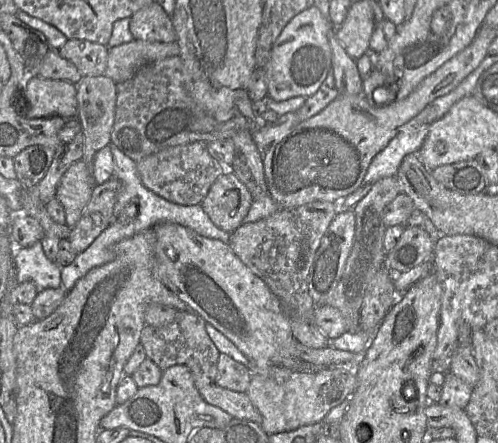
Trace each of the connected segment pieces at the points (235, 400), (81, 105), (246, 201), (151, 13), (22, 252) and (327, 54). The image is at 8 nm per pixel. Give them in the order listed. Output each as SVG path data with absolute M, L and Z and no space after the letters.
M178 311L174 320L167 325L144 327L140 343L147 358L153 360L163 371L174 365L186 365L193 375L197 389L206 402L229 413L233 418L250 420L261 426L262 416L246 392L238 392L217 384L220 351L205 328L203 317L192 311Z
M106 75L83 76L76 85L77 89L77 116L84 135L84 148L82 161L91 170L95 154L110 144L111 131L115 120L115 107L117 98L116 83Z
M227 170L215 180L200 205L216 226L231 234L244 223L253 201L236 174Z
M158 2L138 10L130 17L130 32L135 40L172 43L177 41L171 16Z
M41 241L27 248L16 248L14 265L18 284L32 282L38 292L61 287L61 267L45 256Z
M316 5L293 17L281 31L263 67L268 86L268 96L275 101L293 97L313 96L326 79L332 67L332 51L328 39L330 21Z

